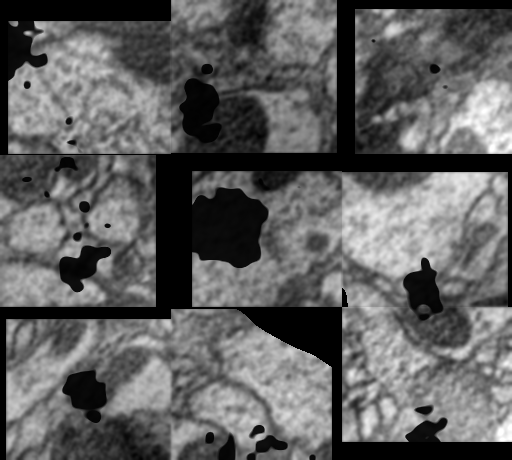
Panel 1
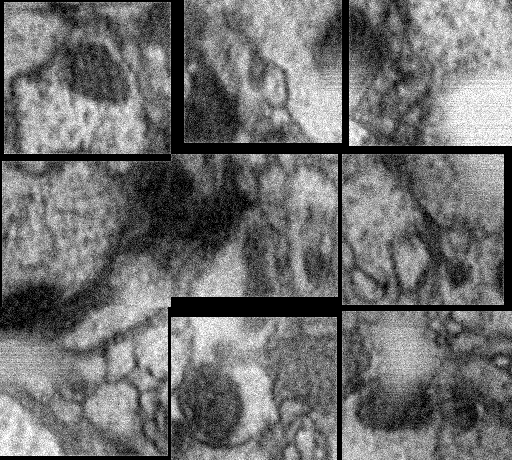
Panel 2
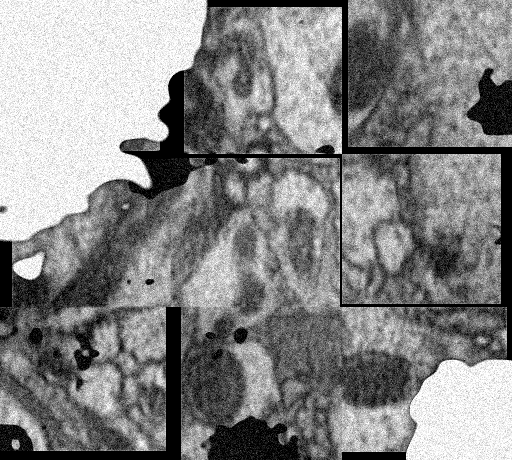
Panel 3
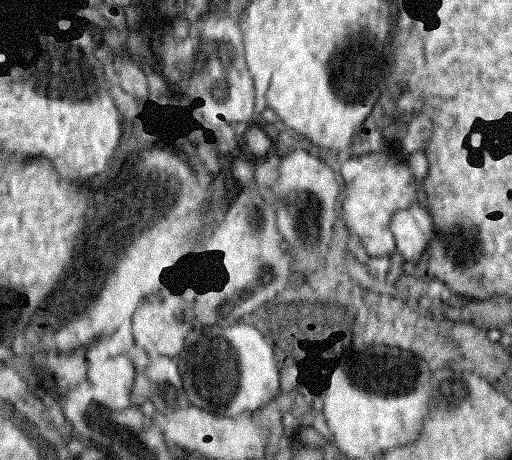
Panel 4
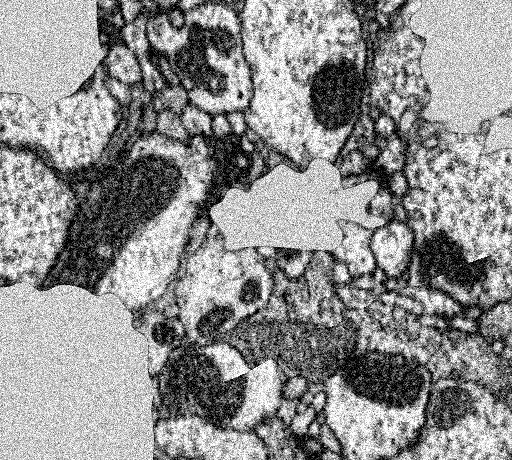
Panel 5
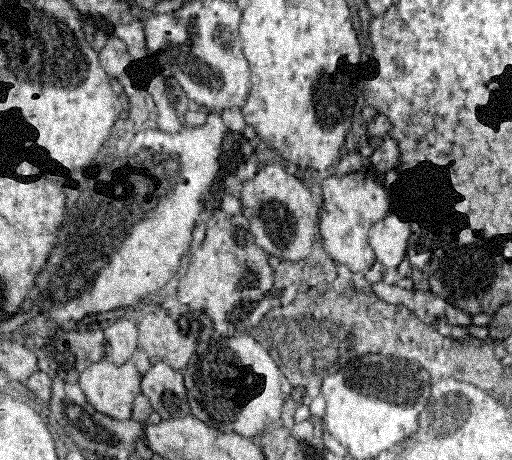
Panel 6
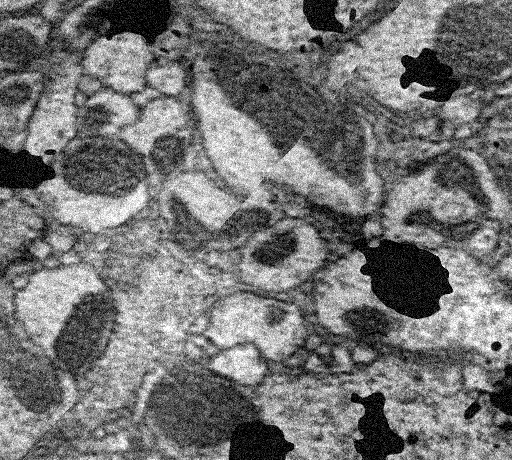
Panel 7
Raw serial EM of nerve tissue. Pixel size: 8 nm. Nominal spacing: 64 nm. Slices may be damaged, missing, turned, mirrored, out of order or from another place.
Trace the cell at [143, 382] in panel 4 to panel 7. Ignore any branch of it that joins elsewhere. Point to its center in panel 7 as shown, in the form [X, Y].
[88, 84]

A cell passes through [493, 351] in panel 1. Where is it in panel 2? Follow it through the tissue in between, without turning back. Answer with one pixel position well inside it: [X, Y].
[327, 425]

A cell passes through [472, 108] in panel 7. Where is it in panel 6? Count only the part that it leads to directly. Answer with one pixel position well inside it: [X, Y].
[116, 60]

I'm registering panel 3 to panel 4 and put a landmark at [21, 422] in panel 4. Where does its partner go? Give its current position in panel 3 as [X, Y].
[24, 398]

